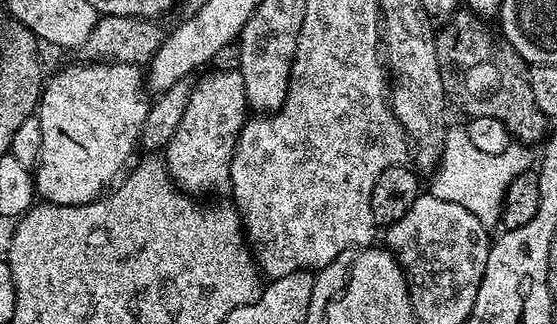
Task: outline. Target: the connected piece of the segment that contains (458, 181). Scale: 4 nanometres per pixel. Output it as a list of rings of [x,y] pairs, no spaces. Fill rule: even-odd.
[[[450,124],[444,135],[444,148],[441,150],[440,161],[432,174],[430,194],[435,197],[441,197],[445,201],[454,202],[455,205],[460,205],[463,209],[470,210],[475,217],[483,223],[485,227],[494,228],[500,224],[502,201],[505,199],[507,186],[510,181],[514,180],[519,173],[530,170],[535,163],[534,151],[530,146],[516,141],[510,142],[509,147],[503,153],[491,154],[480,152],[467,134],[466,126]]]

